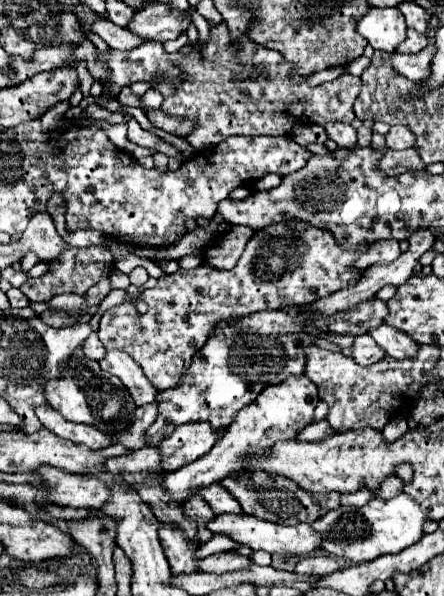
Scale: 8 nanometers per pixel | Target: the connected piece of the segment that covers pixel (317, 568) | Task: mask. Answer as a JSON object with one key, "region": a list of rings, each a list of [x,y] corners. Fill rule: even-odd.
{"region":[[[318,555],[318,557],[304,557],[296,565],[296,573],[300,575],[328,575],[340,569],[340,563],[334,557]]]}

